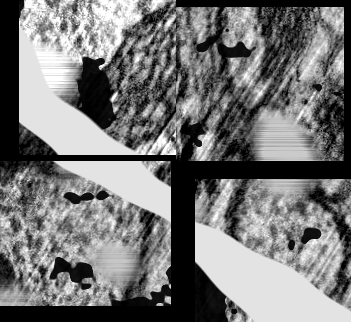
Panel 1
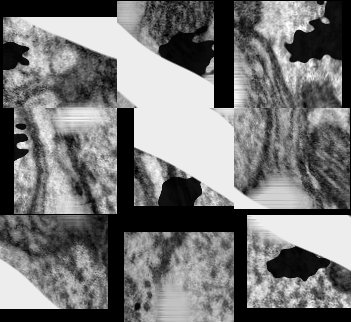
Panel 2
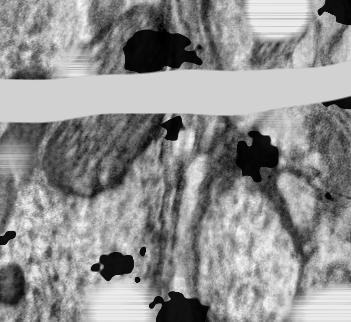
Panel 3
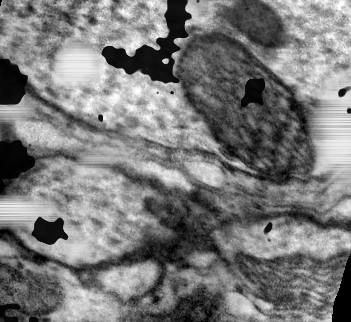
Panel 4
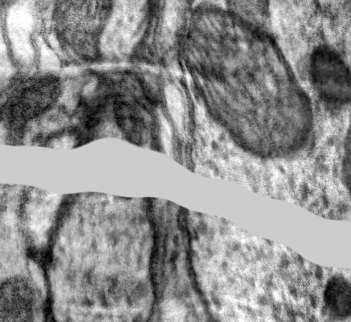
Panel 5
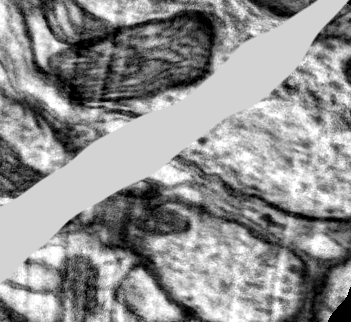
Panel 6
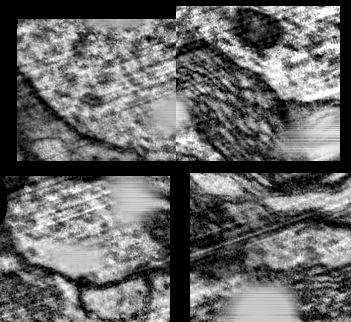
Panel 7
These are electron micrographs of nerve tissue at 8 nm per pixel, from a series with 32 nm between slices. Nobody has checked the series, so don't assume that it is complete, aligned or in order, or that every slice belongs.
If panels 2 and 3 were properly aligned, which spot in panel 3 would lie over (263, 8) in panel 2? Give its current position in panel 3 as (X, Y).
(91, 12)

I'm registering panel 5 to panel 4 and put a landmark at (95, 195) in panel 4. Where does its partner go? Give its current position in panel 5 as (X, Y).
(122, 256)

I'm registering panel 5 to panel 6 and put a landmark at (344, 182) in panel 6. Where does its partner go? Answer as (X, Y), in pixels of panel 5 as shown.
(245, 296)

